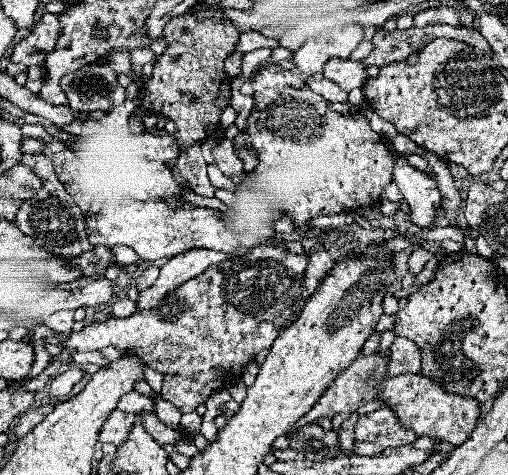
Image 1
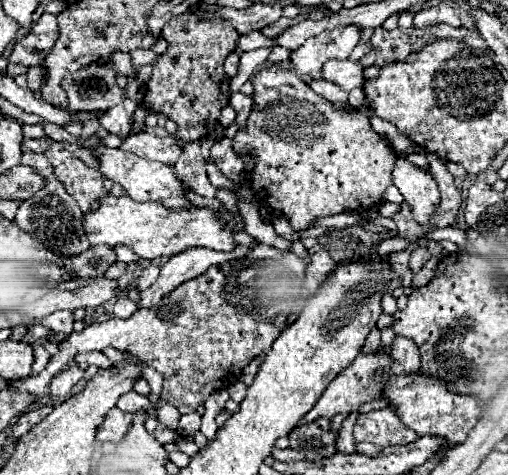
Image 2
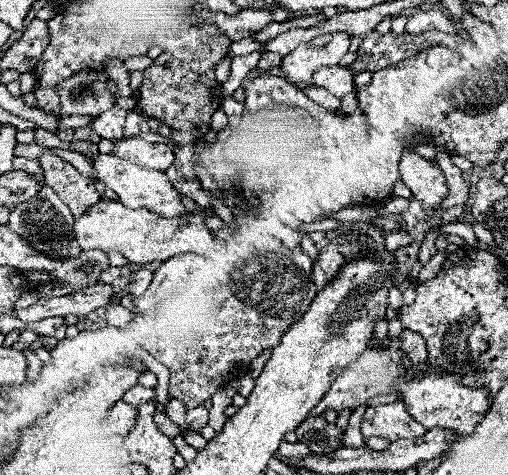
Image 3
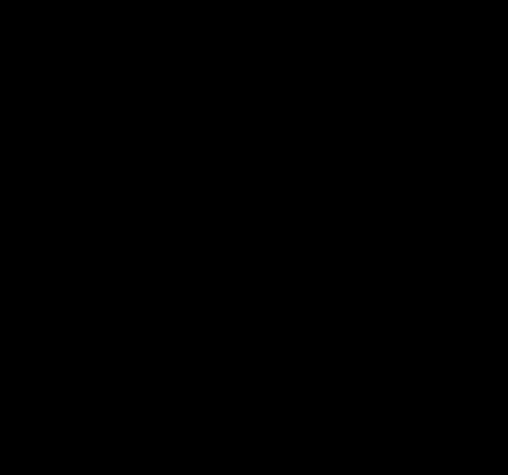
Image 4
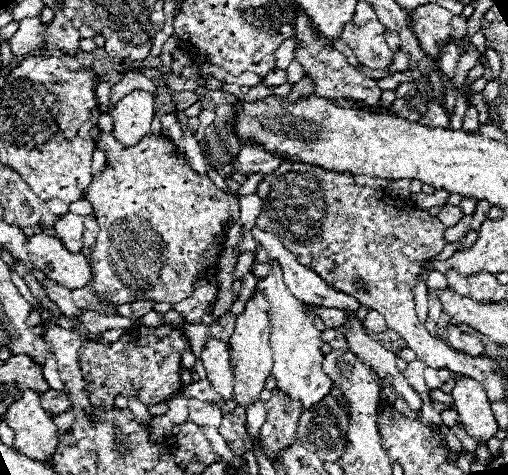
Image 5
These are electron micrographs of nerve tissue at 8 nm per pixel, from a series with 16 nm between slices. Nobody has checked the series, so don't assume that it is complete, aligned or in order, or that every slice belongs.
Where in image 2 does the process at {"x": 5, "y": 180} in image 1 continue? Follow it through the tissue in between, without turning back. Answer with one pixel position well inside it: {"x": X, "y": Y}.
{"x": 21, "y": 183}

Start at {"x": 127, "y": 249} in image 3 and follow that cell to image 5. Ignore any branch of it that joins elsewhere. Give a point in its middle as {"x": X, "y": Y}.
{"x": 298, "y": 369}

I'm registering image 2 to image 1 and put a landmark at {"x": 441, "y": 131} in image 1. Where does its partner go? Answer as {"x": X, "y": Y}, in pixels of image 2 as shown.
{"x": 441, "y": 131}

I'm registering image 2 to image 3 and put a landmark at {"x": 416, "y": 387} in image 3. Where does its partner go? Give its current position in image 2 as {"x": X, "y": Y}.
{"x": 408, "y": 393}

